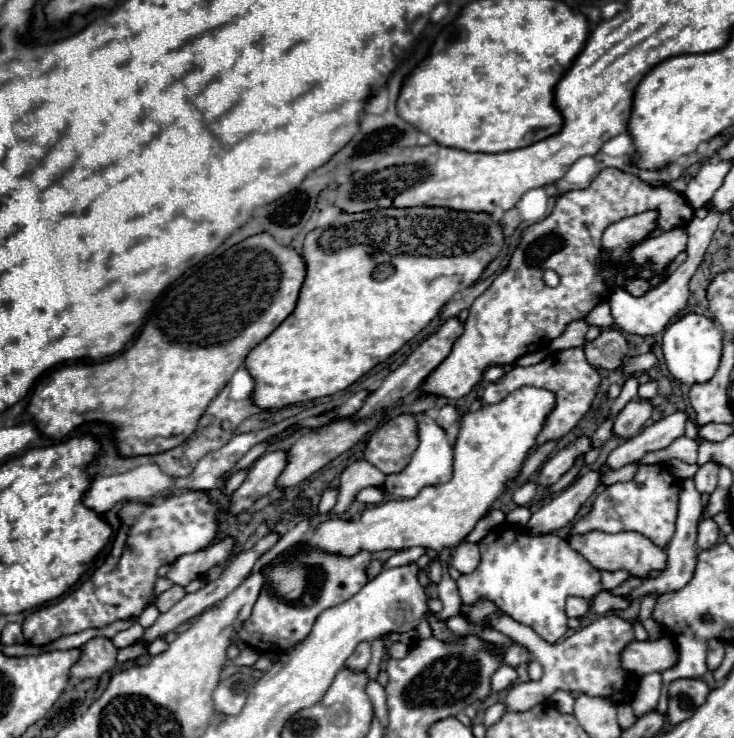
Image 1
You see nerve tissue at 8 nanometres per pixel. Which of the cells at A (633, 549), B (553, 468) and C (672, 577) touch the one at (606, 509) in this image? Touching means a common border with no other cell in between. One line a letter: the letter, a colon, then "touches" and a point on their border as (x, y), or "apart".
A: touches (622, 531)
B: apart
C: touches (676, 516)

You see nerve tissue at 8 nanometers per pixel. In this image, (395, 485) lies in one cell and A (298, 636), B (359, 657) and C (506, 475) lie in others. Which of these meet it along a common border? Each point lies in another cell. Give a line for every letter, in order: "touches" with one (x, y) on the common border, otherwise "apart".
A: apart
B: apart
C: touches (431, 485)

